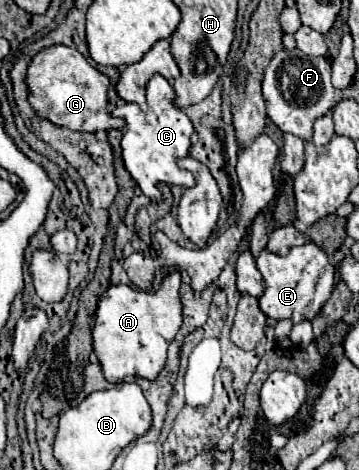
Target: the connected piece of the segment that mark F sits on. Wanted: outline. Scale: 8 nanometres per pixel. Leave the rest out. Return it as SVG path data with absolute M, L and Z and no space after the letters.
M282 49L272 57L262 79L262 93L268 117L280 127L280 131L292 133L304 141L312 135L312 121L328 113L340 99L340 93L330 83L330 61L324 57L310 57L300 53L300 49Z

